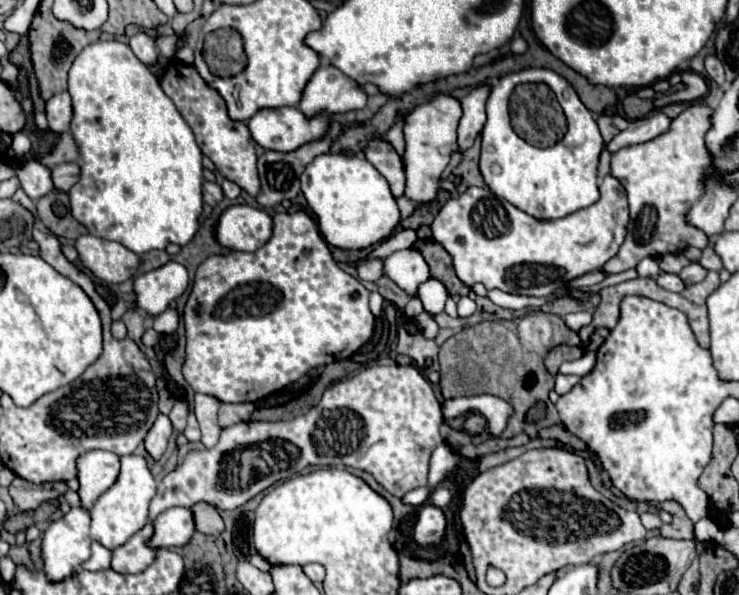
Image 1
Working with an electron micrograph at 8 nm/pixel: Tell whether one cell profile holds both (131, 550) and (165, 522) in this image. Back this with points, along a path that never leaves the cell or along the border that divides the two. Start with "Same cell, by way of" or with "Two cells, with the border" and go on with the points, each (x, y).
Two cells, with the border (151, 521), (152, 536), (146, 541), (146, 545), (148, 545), (148, 547), (152, 547), (152, 549), (157, 550)

